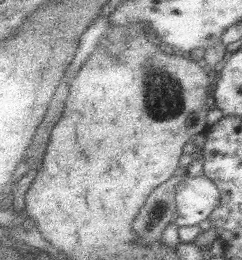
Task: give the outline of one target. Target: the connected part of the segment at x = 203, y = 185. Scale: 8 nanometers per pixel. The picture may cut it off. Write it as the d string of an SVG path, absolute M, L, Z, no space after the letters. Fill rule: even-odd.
M206 175L187 176L178 187L177 225L183 227L201 225L203 221L210 219L221 205L222 197L223 191L214 179Z

